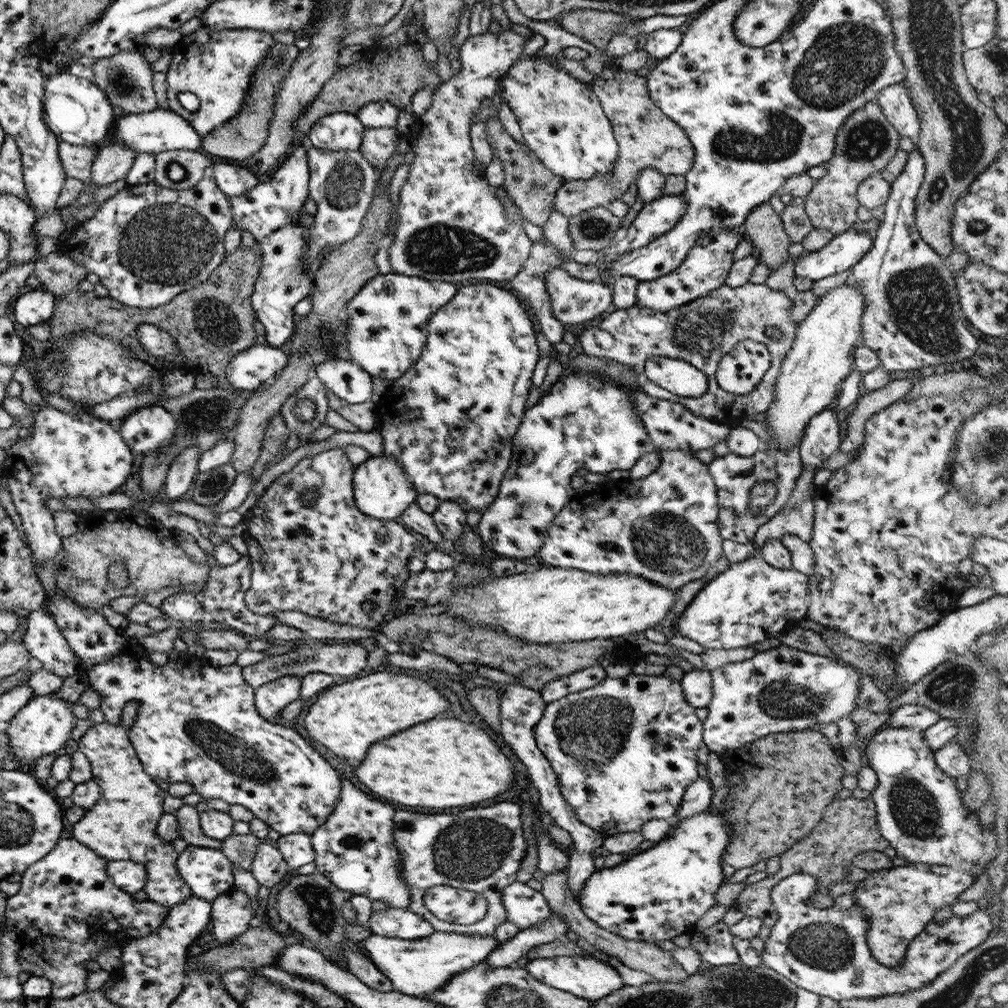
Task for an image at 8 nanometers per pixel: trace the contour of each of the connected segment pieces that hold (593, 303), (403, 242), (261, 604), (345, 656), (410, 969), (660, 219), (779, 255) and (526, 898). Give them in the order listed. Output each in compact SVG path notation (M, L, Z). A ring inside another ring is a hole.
M559 267L547 271L542 277L546 293L549 295L551 312L563 325L577 326L577 324L583 324L583 322L593 320L595 316L603 314L611 306L612 290L604 282L592 283L574 279Z
M487 31L484 34L468 36L459 49L459 70L432 93L432 101L417 120L421 125L418 135L413 135L414 154L409 162L409 171L403 187L398 192L396 206L398 219L394 224L393 241L387 249L387 258L393 272L459 284L462 280L486 280L490 284L500 283L513 278L523 263L531 247L531 240L517 224L509 222L503 214L500 202L494 197L484 178L484 170L477 167L470 146L470 124L473 115L480 108L479 102L492 99L498 81L513 64L527 42L528 36L507 32L496 35Z
M338 447L331 448L311 457L300 459L296 464L288 471L279 475L269 486L264 490L264 494L258 499L257 505L251 508L252 517L249 522L246 523L244 542L247 548L247 555L245 561L251 566L250 572L250 587L244 592L243 601L245 607L253 612L255 615L268 616L273 612L283 612L284 610L296 610L309 617L324 619L331 623L337 623L337 625L349 625L351 627L359 627L361 629L373 629L379 628L384 623L384 616L389 611L389 601L393 601L395 597L401 597L403 592L403 586L408 581L410 572L407 571L407 560L411 558L411 553L415 546L420 546L417 541L399 522L393 520L377 520L376 518L369 518L365 514L361 514L360 510L357 510L355 501L352 495L352 476L355 470L355 465L346 456L344 450ZM313 489L316 492L316 500L314 504L309 507L305 507L300 502L300 494L305 491ZM363 600L373 600L375 602L375 609L367 610L367 613L359 610L359 604Z
M353 642L334 645L319 645L316 643L312 647L301 643L301 647L291 649L292 651L286 654L265 656L265 660L243 667L241 674L244 681L251 688L257 688L283 675L297 675L302 677L304 674L320 671L331 676L353 676L353 674L357 674L367 666L366 658L369 653L364 646L354 644Z
M433 931L423 938L403 940L371 934L361 942L364 954L373 966L386 976L395 991L412 997L430 993L442 987L454 974L481 962L497 948L499 942L480 934L455 934Z
M680 194L661 196L644 204L626 230L624 238L610 249L608 255L603 256L611 258L611 264L619 256L623 256L624 252L649 245L654 238L671 230L683 216L685 209L686 202Z
M767 201L749 210L743 230L749 237L757 260L767 265L770 272L783 262L787 264L790 238L783 232L780 215L771 209Z
M515 881L508 884L501 896L505 920L518 926L520 930L532 928L534 924L550 918L550 908L544 896L525 883Z

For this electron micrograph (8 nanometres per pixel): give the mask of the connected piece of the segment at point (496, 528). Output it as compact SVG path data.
M592 372L567 373L557 378L534 405L524 410L511 439L511 458L500 480L498 493L481 513L476 525L476 531L488 553L519 560L533 556L547 538L549 523L576 497L575 490L569 485L576 470L585 468L589 472L601 474L610 470L629 470L638 458L654 452L653 443L636 415L629 396L625 396L615 385L601 381Z

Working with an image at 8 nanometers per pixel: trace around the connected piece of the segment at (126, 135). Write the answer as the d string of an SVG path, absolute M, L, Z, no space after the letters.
M157 108L140 114L119 114L106 145L115 143L125 145L136 156L141 154L155 156L167 151L197 151L197 148L201 148L201 137L175 112Z

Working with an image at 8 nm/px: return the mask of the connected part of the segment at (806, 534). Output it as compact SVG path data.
M807 499L774 514L765 524L758 526L754 538L755 552L752 556L759 556L761 547L770 538L781 538L784 534L792 534L807 542L811 538L812 522L814 515L814 500Z

